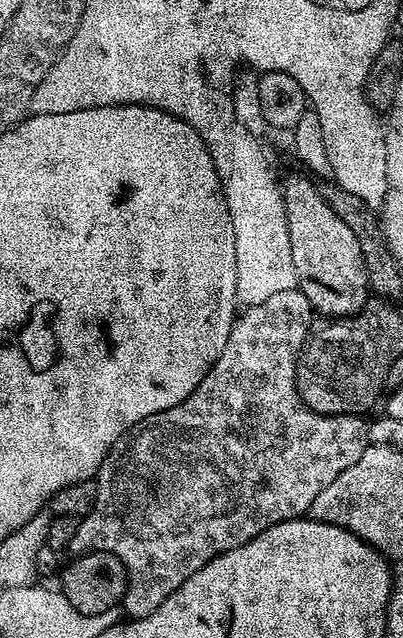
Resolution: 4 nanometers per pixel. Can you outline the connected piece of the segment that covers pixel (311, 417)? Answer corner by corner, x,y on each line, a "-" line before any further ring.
295,288
276,292
276,296
268,296
263,302
247,305
243,310
246,311
243,314
241,311
235,317
232,332
228,336
228,344
224,344
220,356
214,361
214,367
207,372
204,380
200,380
197,388
180,404
159,414
153,414
151,418
145,418
130,433
116,440
116,444
102,461
96,475
98,484
96,504
92,512
77,523
78,531
70,538
70,546
75,550
75,555
102,551
116,555
123,563
126,567
127,583
126,594
123,595
120,606
123,611
127,610
130,618
143,618
156,612
156,608
160,608
160,604
164,604
164,600
168,600
168,596
172,596
172,592
176,592
176,588
180,588
180,584
184,584
188,576
200,572
200,568
204,568
204,564
208,564
216,556
232,548
240,548
240,544
260,536
260,532
276,524
303,517
309,511
312,500
316,500
316,496
320,496
320,492
324,492
324,488
328,488
328,484
332,484
332,480
336,480
336,476
344,472
344,468
356,464
356,460
360,460
360,456
366,451
368,426
365,421
361,422
363,420
361,417
353,414
317,414
306,407
297,394
297,388
294,386
295,366
307,345
308,335
312,329
312,319
310,320
312,307
310,301
302,295
302,291

